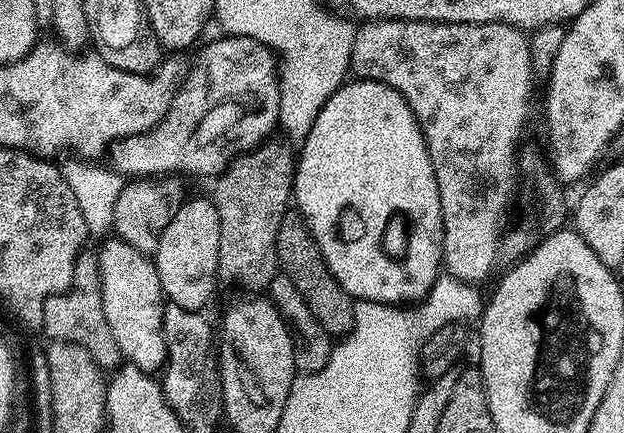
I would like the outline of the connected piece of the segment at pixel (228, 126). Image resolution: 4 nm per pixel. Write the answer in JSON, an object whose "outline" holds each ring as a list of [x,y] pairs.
{"outline":[[[225,34],[220,38],[222,40],[211,41],[196,59],[201,63],[201,72],[209,72],[209,84],[217,84],[217,92],[225,92],[225,96],[233,96],[233,92],[237,92],[237,96],[245,96],[245,92],[249,92],[249,100],[243,100],[243,108],[235,106],[231,100],[229,104],[211,108],[211,114],[199,120],[199,126],[191,126],[187,110],[177,114],[173,100],[165,117],[150,132],[128,136],[112,145],[107,160],[114,172],[126,178],[181,174],[177,172],[216,178],[238,156],[258,148],[274,135],[275,129],[267,126],[265,112],[257,112],[257,96],[261,96],[261,104],[265,104],[265,96],[269,96],[269,100],[281,97],[278,57],[267,46],[246,36]]]}

